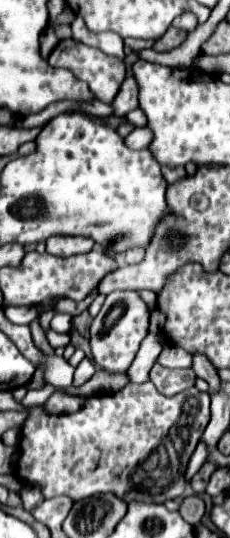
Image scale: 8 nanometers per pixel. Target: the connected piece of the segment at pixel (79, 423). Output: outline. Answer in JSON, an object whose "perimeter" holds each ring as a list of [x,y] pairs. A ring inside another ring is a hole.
{"perimeter":[[[152,381],[146,383],[128,383],[124,389],[116,393],[102,393],[102,395],[88,395],[84,405],[76,413],[54,415],[44,405],[32,407],[28,411],[26,421],[22,423],[22,439],[20,439],[20,459],[18,459],[18,475],[20,479],[34,483],[40,487],[44,499],[66,495],[72,501],[86,499],[96,493],[112,493],[118,499],[130,501],[144,501],[144,503],[164,503],[168,499],[182,497],[186,485],[186,463],[188,459],[168,461],[166,455],[166,441],[174,427],[188,427],[190,429],[190,455],[196,449],[206,425],[210,421],[210,397],[208,393],[198,391],[196,387],[186,389],[186,393],[178,393],[174,397],[164,397],[158,393]]]}

